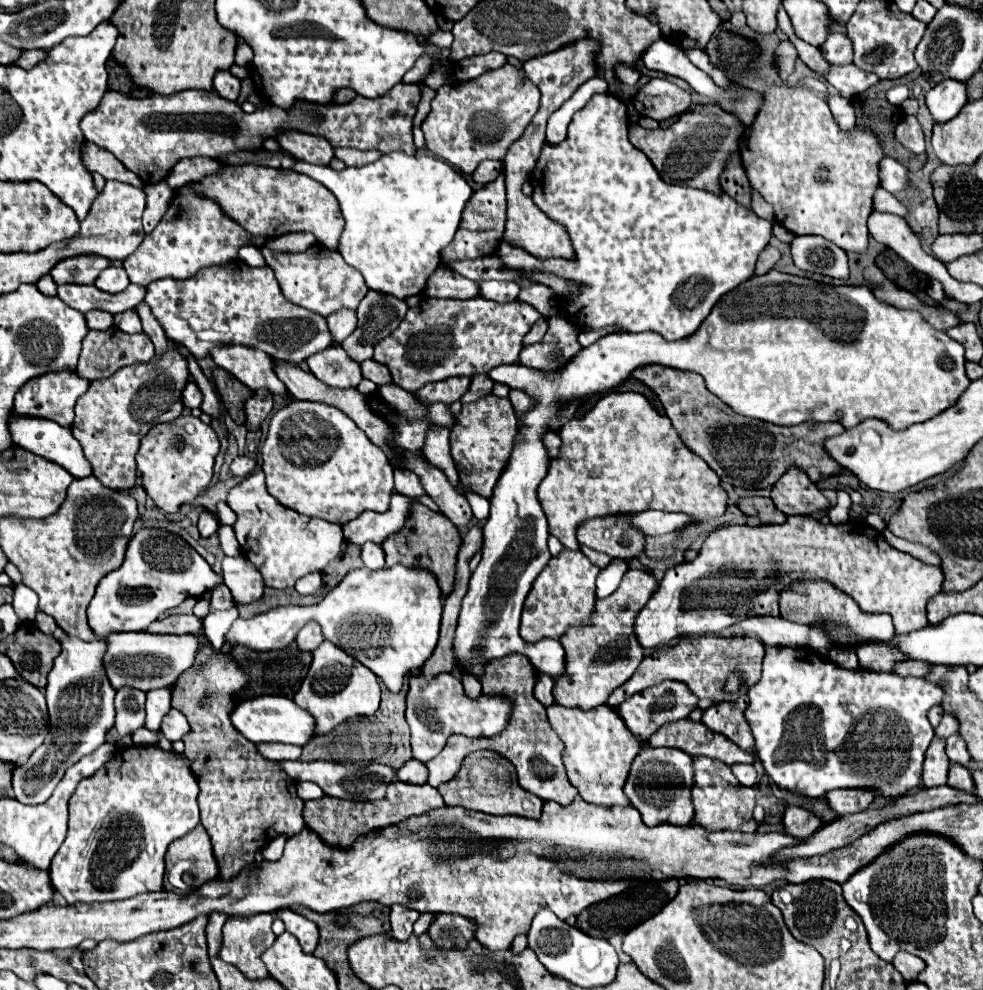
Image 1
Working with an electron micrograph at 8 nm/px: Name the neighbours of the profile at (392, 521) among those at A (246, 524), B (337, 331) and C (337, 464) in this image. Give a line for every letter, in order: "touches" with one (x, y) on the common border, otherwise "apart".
A: touches (342, 532)
B: apart
C: touches (371, 510)

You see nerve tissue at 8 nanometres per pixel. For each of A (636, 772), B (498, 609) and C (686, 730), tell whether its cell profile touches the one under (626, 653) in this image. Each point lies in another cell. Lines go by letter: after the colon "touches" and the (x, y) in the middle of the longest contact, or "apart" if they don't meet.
A: apart
B: touches (563, 658)
C: apart

